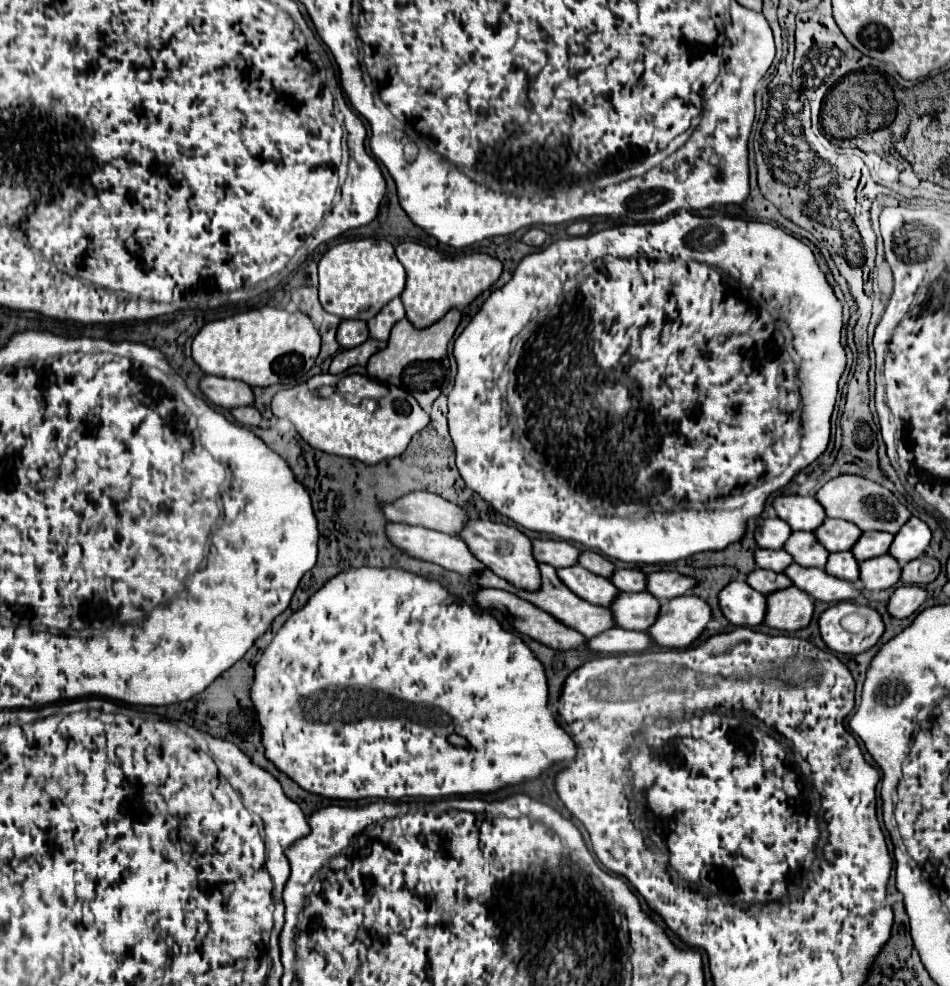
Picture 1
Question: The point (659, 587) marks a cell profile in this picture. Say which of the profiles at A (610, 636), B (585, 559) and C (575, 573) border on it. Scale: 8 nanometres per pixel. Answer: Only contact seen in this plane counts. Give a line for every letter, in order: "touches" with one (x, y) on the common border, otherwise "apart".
A: apart
B: apart
C: apart

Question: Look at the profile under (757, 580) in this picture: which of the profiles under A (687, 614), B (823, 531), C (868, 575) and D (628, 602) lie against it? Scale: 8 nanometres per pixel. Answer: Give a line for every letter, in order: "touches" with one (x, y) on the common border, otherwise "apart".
A: apart
B: apart
C: apart
D: apart

